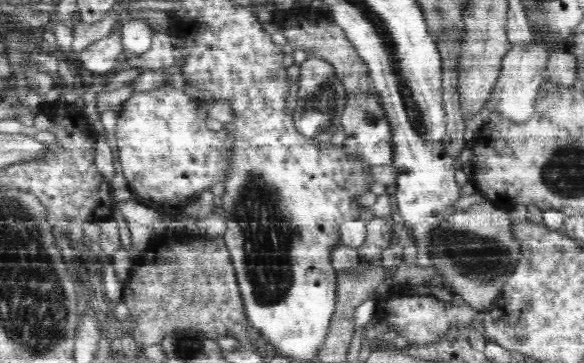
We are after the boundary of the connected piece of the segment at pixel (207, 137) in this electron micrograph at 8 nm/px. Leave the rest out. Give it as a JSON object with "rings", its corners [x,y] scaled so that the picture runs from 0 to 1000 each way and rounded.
{"rings":[[[276,237],[245,248],[209,284],[197,347],[197,383],[204,416],[204,444],[221,521],[238,559],[269,576],[272,587],[298,590],[312,584],[324,559],[334,556],[341,532],[360,523],[368,504],[385,501],[389,466],[396,455],[396,397],[392,366],[358,361],[351,331],[337,320],[339,289],[327,278],[312,245]]]}

